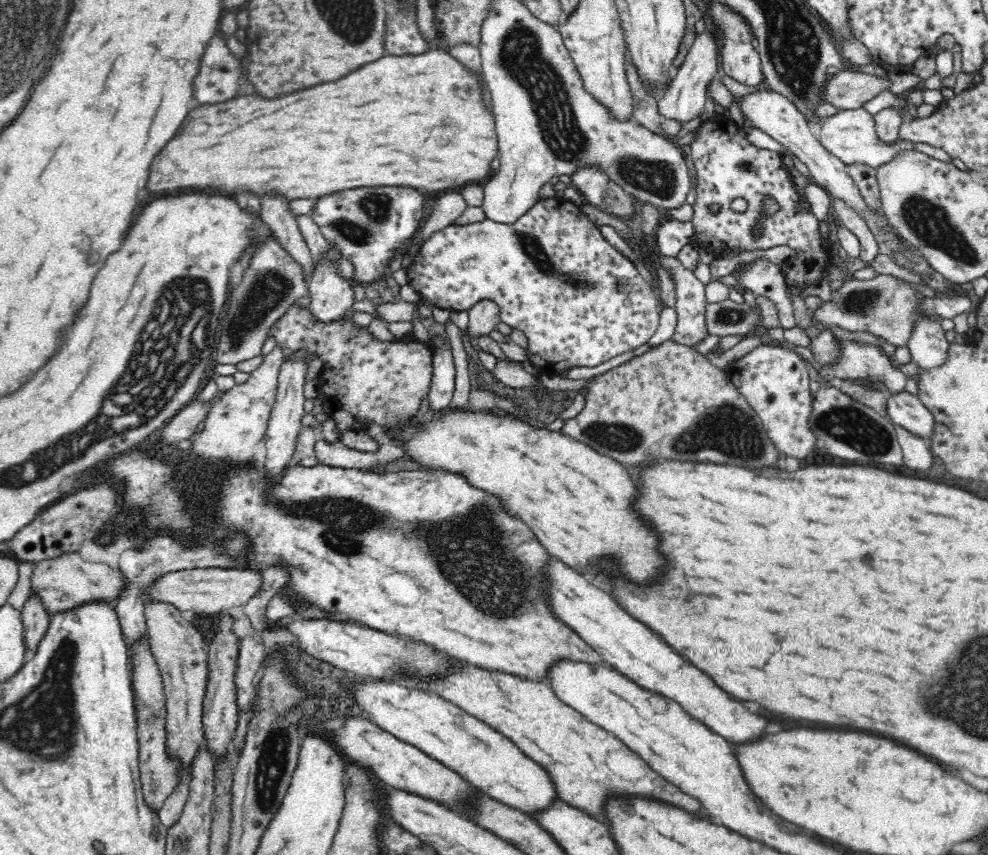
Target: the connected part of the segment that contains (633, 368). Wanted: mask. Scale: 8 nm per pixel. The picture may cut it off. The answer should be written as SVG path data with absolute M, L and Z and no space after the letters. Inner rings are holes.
M672 339L598 375L587 388L584 408L576 418L567 420L561 432L622 464L642 466L654 460L674 458L684 462L712 460L716 464L734 464L756 470L762 466L774 466L780 456L781 452L770 440L762 420L737 390L728 371L712 365L704 354L698 354L690 346L682 346Z

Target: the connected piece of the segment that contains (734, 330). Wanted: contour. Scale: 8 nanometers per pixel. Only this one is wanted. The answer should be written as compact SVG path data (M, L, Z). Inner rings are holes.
M724 300L707 303L705 309L706 332L710 336L745 335L760 324L761 312L753 311L748 304Z

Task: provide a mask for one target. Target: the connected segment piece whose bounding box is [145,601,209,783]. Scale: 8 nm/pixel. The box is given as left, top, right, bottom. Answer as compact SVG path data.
M152 601L145 606L145 619L147 622L147 636L149 640L149 647L150 652L154 659L156 659L156 665L158 665L158 671L160 671L160 677L162 677L162 684L164 685L164 696L166 697L165 707L166 707L166 720L164 724L164 728L166 729L166 753L168 753L168 757L170 759L174 759L176 763L181 766L179 769L179 783L181 781L181 772L185 769L191 768L192 770L192 763L195 761L198 749L204 744L204 727L203 727L203 698L205 697L206 692L206 674L208 674L209 670L209 654L207 653L208 649L206 647L206 643L204 642L203 633L198 631L195 626L195 622L193 621L190 615L185 615L185 613L181 610L178 610L174 605L163 603L163 602L156 602Z

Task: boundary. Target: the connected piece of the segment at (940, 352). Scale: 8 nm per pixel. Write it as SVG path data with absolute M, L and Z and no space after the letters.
M930 316L921 317L912 326L907 346L920 370L930 370L946 361L949 342L944 332L940 320L936 321Z

